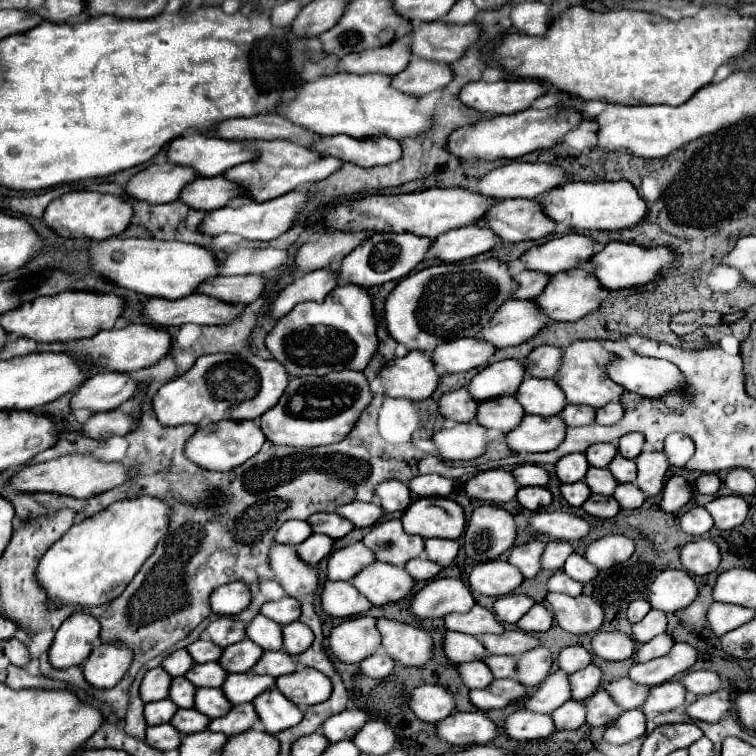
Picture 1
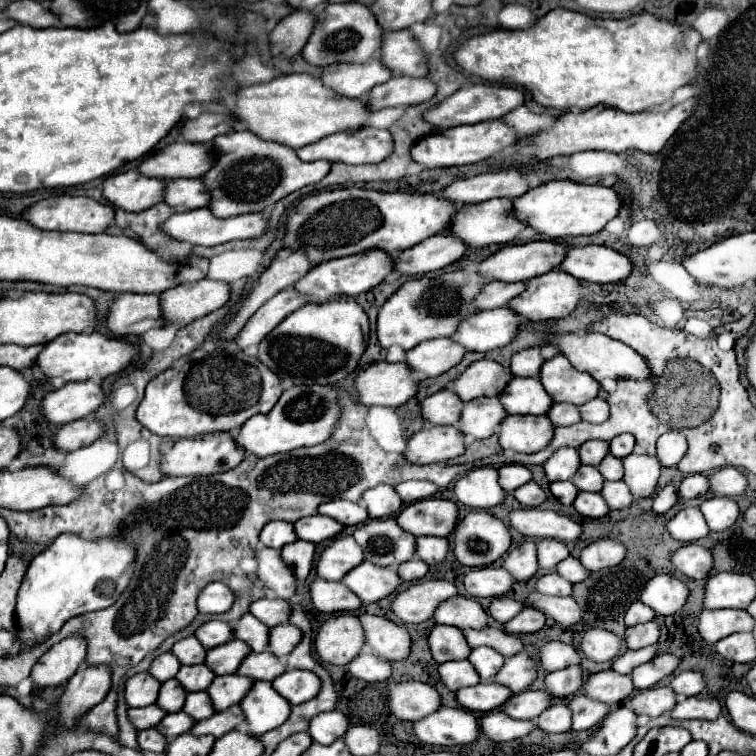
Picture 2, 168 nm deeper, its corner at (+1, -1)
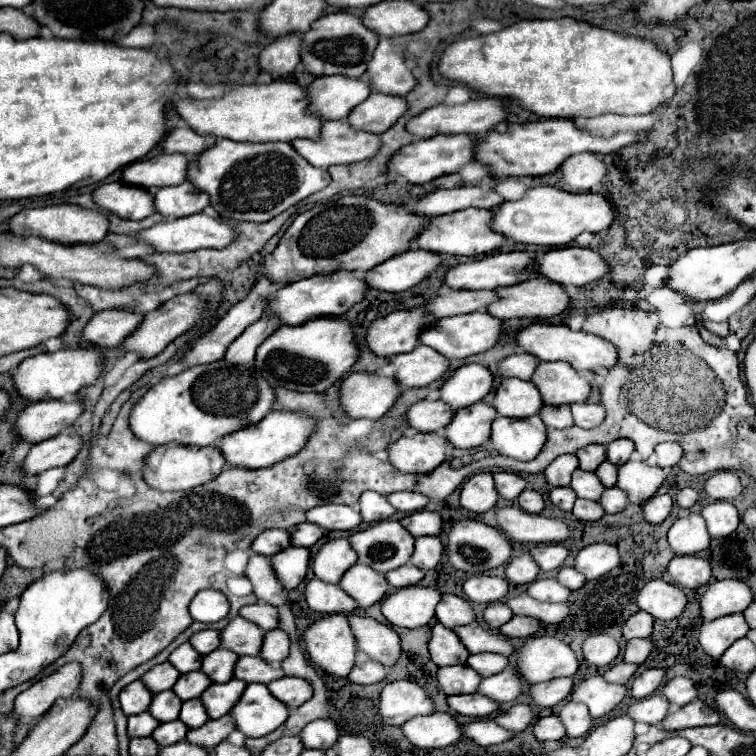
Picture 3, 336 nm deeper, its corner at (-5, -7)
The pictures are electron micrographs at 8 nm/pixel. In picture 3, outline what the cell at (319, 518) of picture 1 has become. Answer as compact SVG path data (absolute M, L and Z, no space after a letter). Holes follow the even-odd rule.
M304 522L304 524L298 524L294 530L292 530L292 544L294 546L306 546L310 548L312 544L316 544L320 538L324 536L324 530L316 524L310 524L310 522Z

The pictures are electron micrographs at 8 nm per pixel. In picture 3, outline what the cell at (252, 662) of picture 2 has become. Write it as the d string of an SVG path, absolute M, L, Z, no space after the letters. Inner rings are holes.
M240 656L236 668L234 668L234 678L244 680L244 682L260 682L260 684L268 684L272 680L282 678L284 672L278 666L268 664L264 658L260 656Z

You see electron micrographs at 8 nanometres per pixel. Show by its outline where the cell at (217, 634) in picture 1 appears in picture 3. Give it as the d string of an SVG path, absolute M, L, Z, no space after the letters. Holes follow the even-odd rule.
M202 630L202 632L196 632L196 634L190 638L190 644L192 644L202 656L206 656L208 652L220 648L220 632L218 632L218 630Z

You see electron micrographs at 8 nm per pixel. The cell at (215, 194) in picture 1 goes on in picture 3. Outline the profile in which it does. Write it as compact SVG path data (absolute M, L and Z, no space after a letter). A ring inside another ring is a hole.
M184 182L178 186L158 188L154 194L154 204L162 216L182 218L202 212L206 206L210 206L210 200L208 194L200 192L192 182Z

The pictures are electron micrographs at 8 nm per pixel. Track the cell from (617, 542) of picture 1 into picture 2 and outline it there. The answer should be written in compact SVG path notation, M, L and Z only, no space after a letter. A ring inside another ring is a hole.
M604 538L604 540L596 540L588 544L580 552L580 562L586 570L594 572L594 570L618 566L624 560L624 556L626 556L626 548L620 542Z

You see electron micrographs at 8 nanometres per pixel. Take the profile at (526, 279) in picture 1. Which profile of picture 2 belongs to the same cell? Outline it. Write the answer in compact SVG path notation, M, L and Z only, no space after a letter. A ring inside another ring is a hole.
M488 282L482 288L482 294L474 298L474 306L478 310L490 310L490 308L500 308L506 306L512 298L516 298L524 290L524 282Z

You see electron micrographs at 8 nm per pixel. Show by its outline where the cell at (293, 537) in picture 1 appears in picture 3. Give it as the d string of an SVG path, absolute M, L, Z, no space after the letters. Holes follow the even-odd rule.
M264 530L252 544L252 552L264 554L264 556L274 556L290 546L290 530Z

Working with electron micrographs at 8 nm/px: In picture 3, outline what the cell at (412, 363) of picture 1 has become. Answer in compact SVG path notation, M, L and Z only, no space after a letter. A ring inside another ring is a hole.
M354 372L342 380L340 402L350 418L382 418L400 398L402 388L392 376Z

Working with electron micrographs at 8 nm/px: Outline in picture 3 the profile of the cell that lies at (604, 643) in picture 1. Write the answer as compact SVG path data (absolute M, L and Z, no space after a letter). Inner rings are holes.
M594 634L588 636L582 644L584 658L594 666L608 666L612 664L620 654L620 644L616 638L608 634Z

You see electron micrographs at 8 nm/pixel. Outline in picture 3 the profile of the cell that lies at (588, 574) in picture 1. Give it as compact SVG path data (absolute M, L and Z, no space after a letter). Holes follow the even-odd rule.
M560 568L556 578L560 584L564 584L570 590L580 590L586 584L586 576L580 574L576 568Z

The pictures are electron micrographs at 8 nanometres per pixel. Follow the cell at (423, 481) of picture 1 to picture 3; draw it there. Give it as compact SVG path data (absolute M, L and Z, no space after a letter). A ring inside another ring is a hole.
M394 492L388 496L388 500L392 506L398 508L398 512L404 512L404 514L424 510L426 504L430 502L430 498L420 494L420 492Z

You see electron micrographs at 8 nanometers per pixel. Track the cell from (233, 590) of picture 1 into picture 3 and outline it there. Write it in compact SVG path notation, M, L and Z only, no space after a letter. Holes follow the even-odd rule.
M200 590L190 602L190 614L196 622L206 622L206 624L218 622L226 618L228 610L230 610L230 604L226 596L218 590Z

